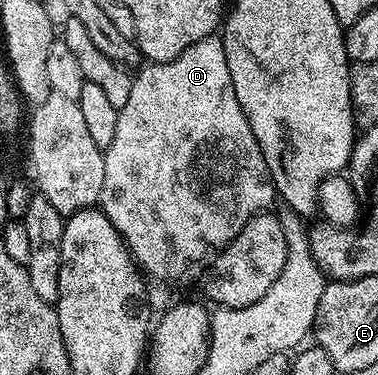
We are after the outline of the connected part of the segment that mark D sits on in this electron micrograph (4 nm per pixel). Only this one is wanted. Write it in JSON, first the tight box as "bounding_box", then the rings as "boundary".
{"bounding_box":[100,35,276,281],"boundary":[[[211,35],[200,39],[200,43],[192,43],[192,47],[188,47],[179,57],[168,63],[143,64],[133,74],[133,78],[128,103],[124,103],[124,107],[118,109],[116,135],[110,146],[104,150],[104,187],[100,191],[100,208],[104,215],[108,215],[112,227],[116,227],[122,241],[130,250],[131,257],[147,278],[178,281],[181,277],[189,275],[190,268],[197,261],[204,260],[206,256],[209,258],[215,251],[225,249],[228,243],[232,243],[232,239],[236,239],[236,235],[240,235],[240,231],[253,217],[271,208],[270,204],[276,201],[274,180],[268,171],[268,163],[264,163],[264,151],[260,151],[260,143],[256,143],[256,135],[252,135],[252,127],[248,127],[248,119],[240,107],[240,99],[236,99],[236,87],[232,87],[232,71],[228,71],[228,59],[224,59],[224,43],[221,36]]]}

